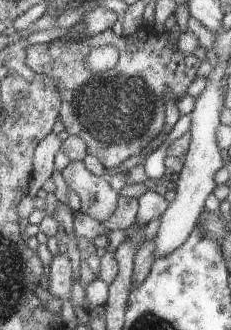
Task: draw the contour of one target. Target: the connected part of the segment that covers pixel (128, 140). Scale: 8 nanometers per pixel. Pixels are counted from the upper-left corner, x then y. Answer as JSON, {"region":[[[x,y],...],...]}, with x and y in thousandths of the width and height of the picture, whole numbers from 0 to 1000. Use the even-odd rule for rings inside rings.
{"region":[[[623,76],[623,88],[584,94],[580,106],[502,106],[489,91],[437,94],[407,112],[364,124],[268,124],[247,115],[186,133],[121,136],[95,164],[108,215],[143,224],[190,224],[242,245],[242,270],[268,294],[255,361],[277,376],[277,397],[320,415],[342,415],[372,433],[372,464],[407,470],[455,509],[494,509],[558,476],[606,467],[641,433],[684,415],[710,391],[710,294],[771,306],[805,288],[814,258],[848,239],[848,209],[866,185],[840,161],[788,161],[762,133],[736,124],[732,94],[684,100],[667,82]],[[485,139],[515,155],[511,191],[494,209],[450,221],[394,221],[372,209],[364,179],[381,173],[394,145]]]}

